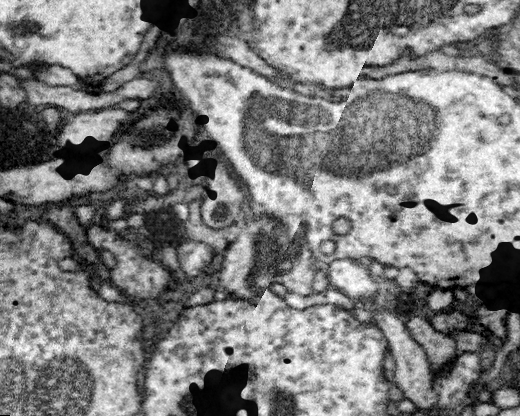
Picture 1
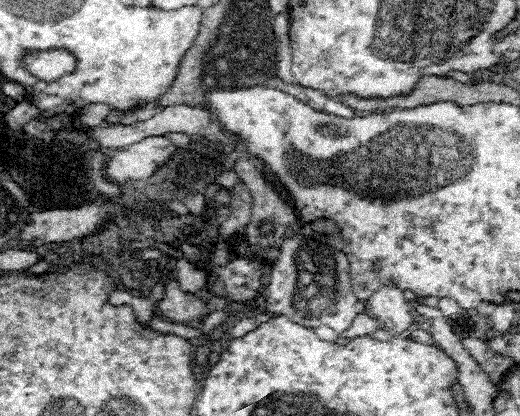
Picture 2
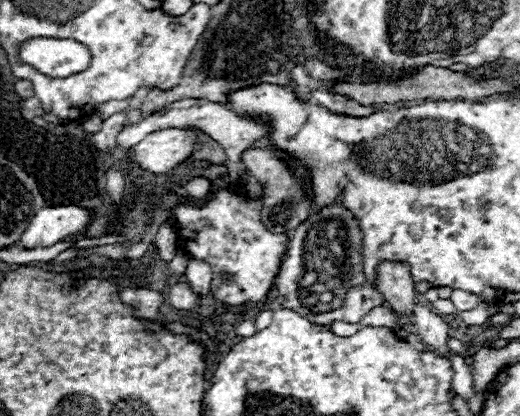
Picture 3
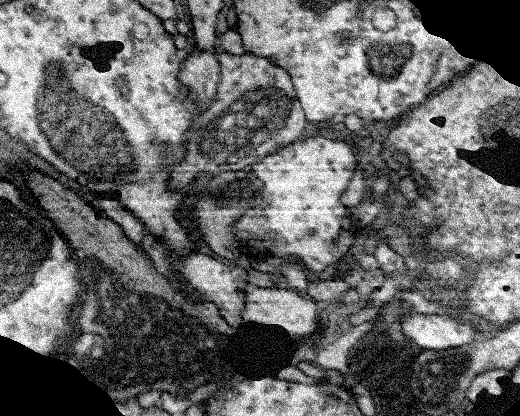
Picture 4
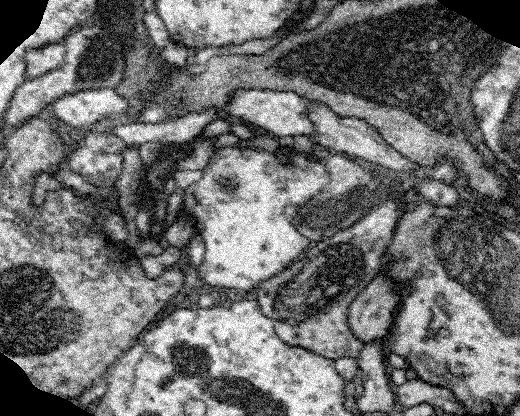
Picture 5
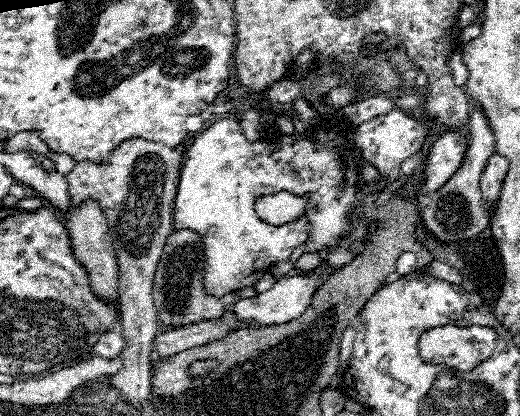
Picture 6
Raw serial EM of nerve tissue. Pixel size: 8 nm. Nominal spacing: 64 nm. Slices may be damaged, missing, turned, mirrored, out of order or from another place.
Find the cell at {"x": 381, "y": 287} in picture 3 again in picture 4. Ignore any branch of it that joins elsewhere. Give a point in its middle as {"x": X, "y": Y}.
{"x": 200, "y": 74}

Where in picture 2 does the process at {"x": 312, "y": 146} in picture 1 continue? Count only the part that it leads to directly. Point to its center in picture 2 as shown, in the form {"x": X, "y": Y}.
{"x": 453, "y": 204}

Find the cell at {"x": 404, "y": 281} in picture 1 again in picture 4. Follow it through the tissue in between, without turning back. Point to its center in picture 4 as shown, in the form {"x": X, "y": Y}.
{"x": 162, "y": 5}

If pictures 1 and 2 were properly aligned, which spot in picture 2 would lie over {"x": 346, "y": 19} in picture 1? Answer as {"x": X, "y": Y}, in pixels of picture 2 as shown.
{"x": 374, "y": 34}

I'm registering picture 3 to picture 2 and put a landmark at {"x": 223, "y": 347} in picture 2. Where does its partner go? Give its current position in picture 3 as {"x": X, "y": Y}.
{"x": 232, "y": 341}

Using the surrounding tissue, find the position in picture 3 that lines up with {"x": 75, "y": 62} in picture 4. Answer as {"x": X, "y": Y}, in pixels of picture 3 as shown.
{"x": 496, "y": 199}

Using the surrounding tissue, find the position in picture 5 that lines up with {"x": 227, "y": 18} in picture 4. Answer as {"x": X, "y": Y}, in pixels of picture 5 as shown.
{"x": 349, "y": 389}

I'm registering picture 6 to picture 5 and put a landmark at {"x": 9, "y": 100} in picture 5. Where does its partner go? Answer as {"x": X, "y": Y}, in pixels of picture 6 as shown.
{"x": 493, "y": 117}

